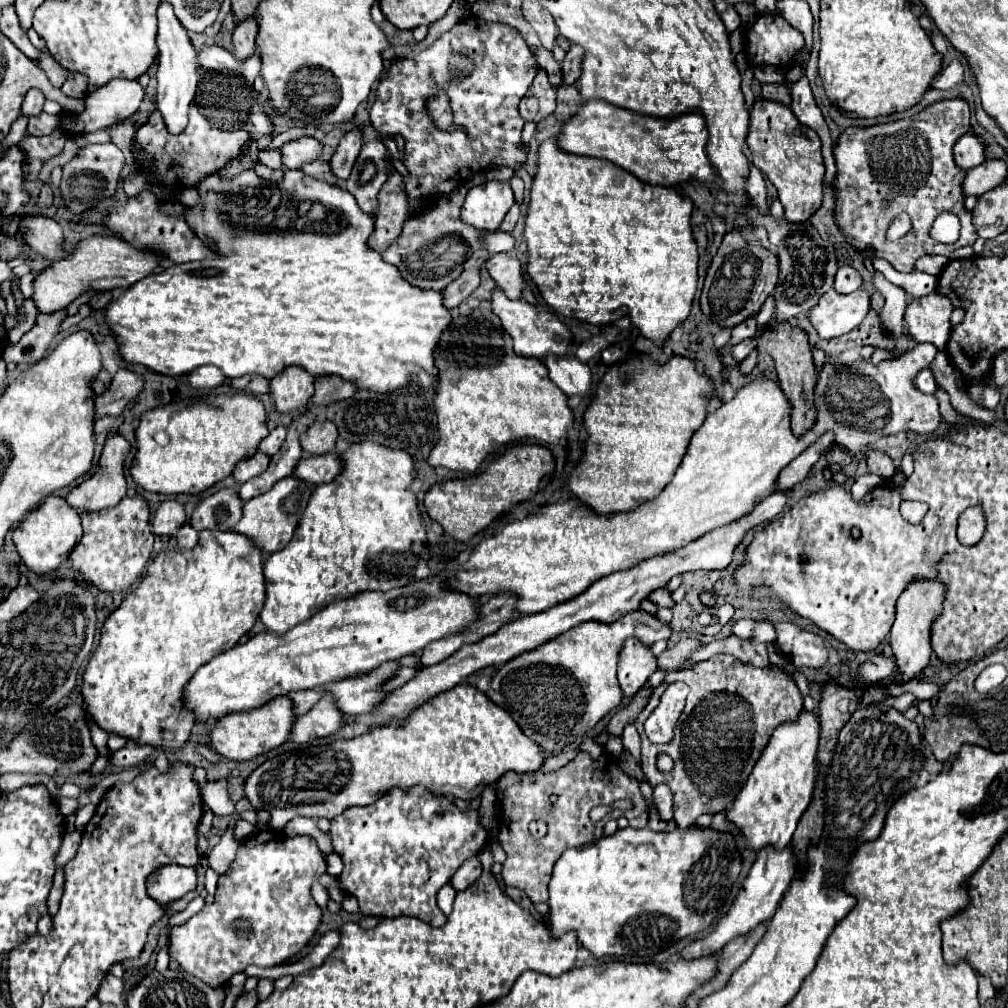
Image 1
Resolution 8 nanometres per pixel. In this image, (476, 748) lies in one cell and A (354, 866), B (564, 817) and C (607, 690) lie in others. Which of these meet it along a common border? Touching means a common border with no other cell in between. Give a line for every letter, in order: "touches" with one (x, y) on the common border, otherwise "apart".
A: touches (390, 792)
B: touches (517, 773)
C: touches (515, 723)

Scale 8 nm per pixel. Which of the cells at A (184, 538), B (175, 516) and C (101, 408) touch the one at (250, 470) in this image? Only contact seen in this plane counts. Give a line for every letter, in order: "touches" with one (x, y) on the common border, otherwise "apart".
A: apart
B: apart
C: apart

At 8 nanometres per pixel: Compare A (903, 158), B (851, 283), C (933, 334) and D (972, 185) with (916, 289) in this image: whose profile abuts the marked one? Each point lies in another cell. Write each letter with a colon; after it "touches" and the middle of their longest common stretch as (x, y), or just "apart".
A: touches (893, 266)
B: apart
C: touches (922, 295)
D: apart

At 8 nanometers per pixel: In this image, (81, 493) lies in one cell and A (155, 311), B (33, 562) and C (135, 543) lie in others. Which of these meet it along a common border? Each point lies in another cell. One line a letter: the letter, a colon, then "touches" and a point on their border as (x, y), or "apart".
A: apart
B: touches (71, 506)
C: touches (105, 508)

